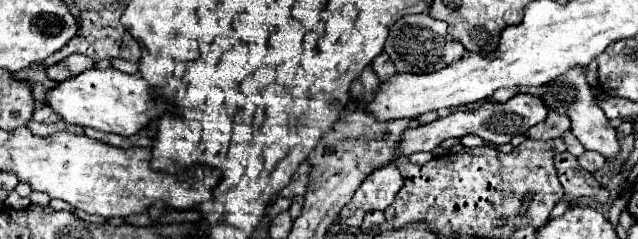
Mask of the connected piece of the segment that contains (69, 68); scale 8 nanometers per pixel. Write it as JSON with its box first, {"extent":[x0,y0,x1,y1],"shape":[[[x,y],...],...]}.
{"extent":[46,55,96,83],"shape":[[[70,55],[70,57],[64,59],[62,63],[58,63],[58,65],[54,65],[54,67],[48,67],[46,73],[48,73],[50,79],[54,79],[54,81],[60,83],[60,81],[64,81],[64,79],[70,79],[70,77],[74,77],[74,75],[78,75],[78,73],[84,73],[84,71],[92,69],[94,63],[96,63],[96,61],[90,59],[90,57]]]}

